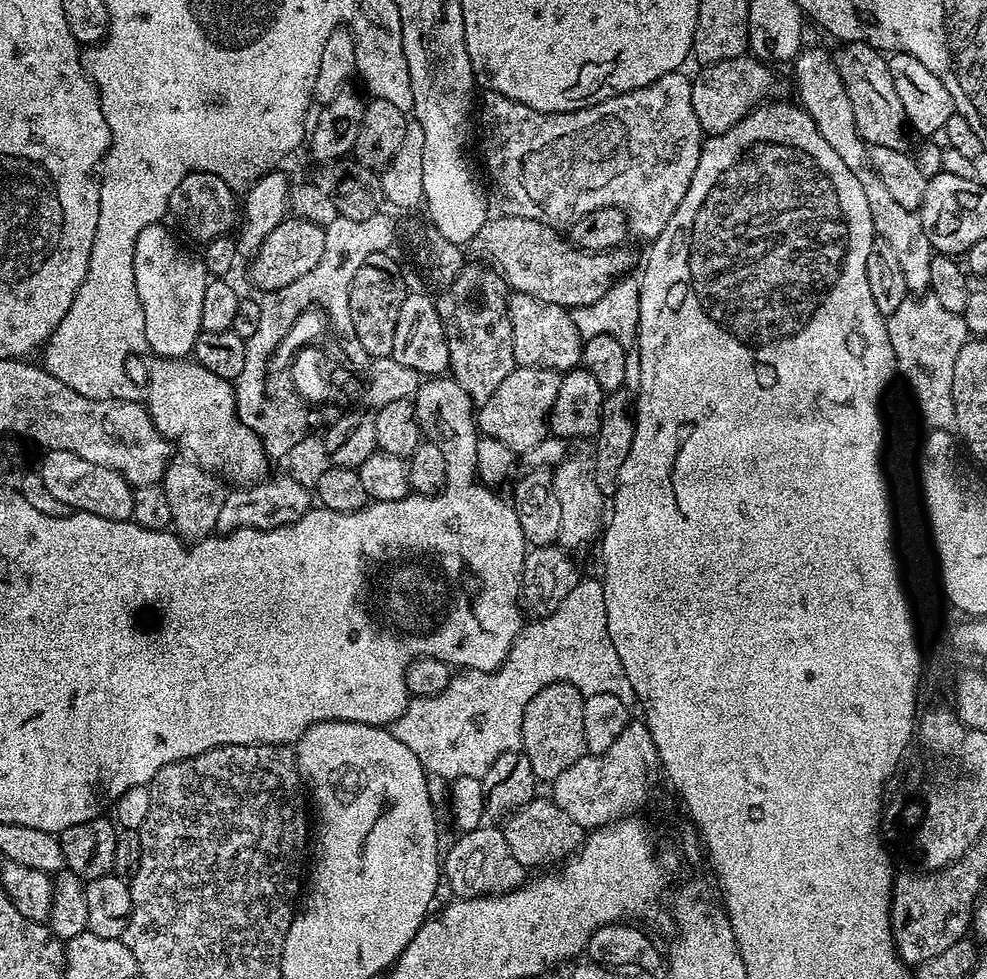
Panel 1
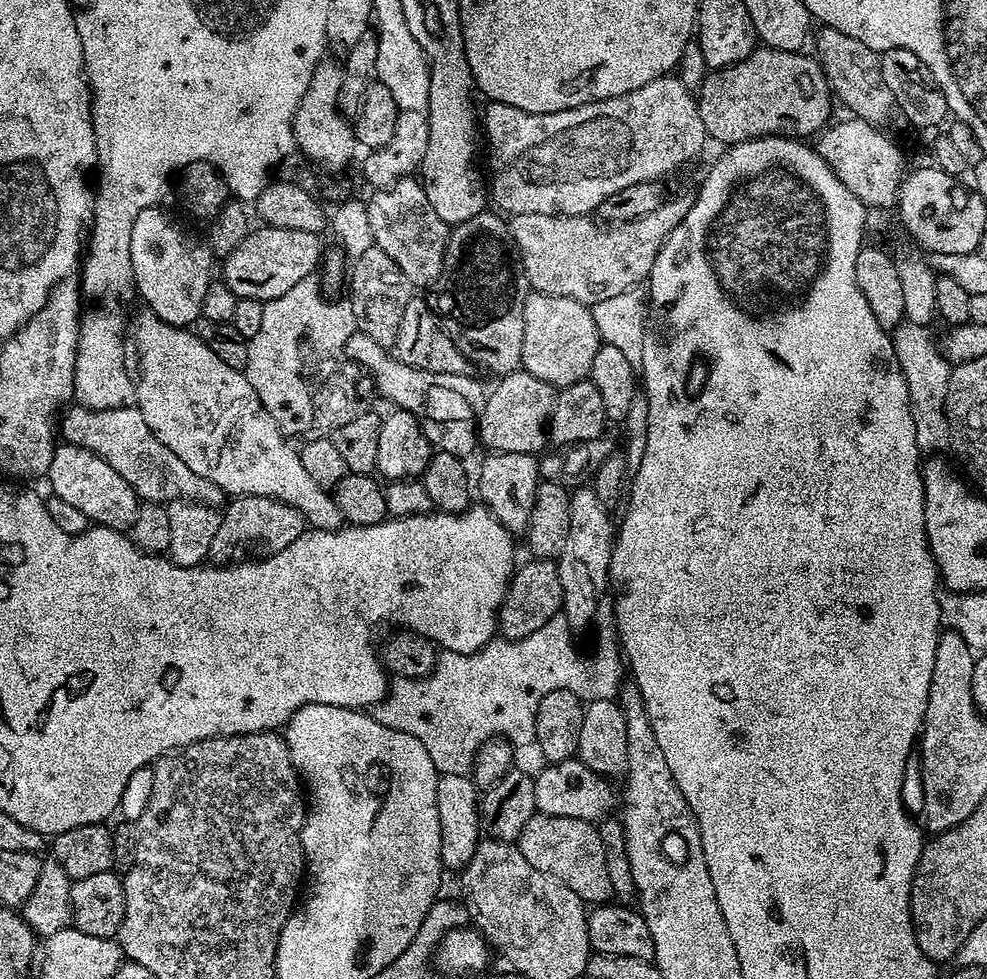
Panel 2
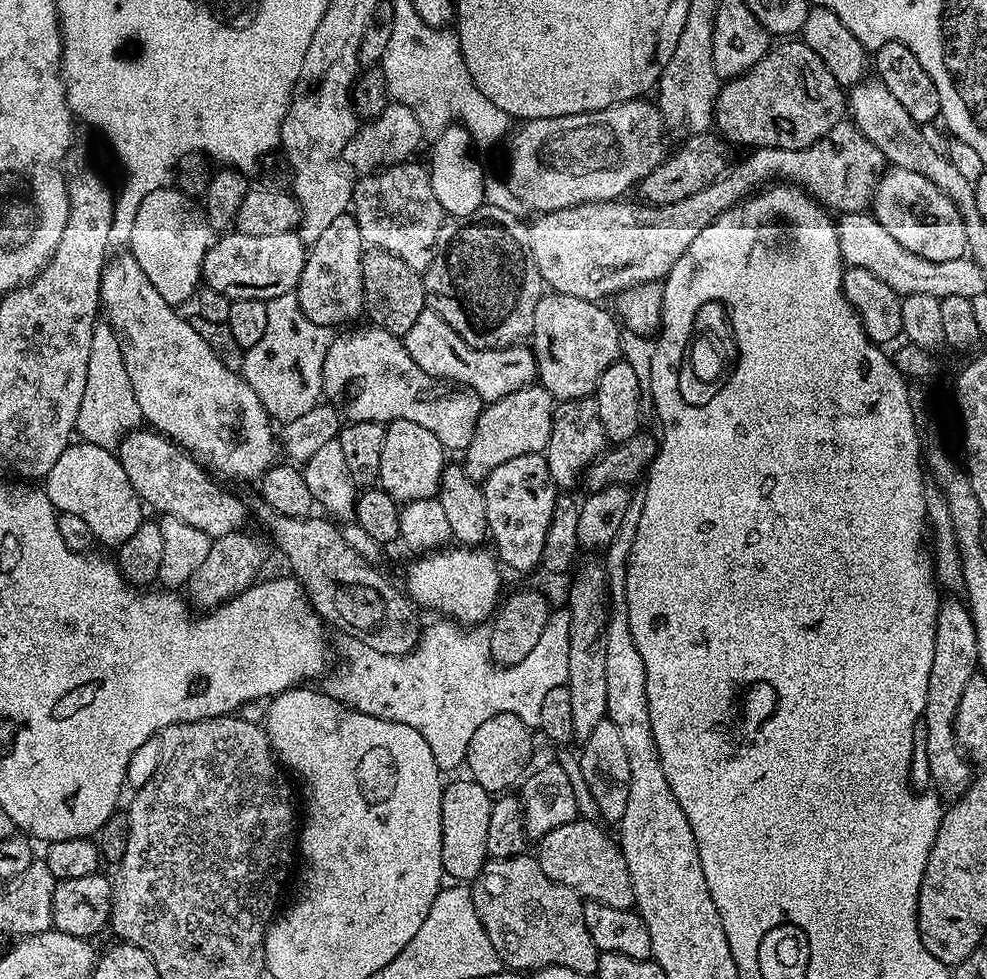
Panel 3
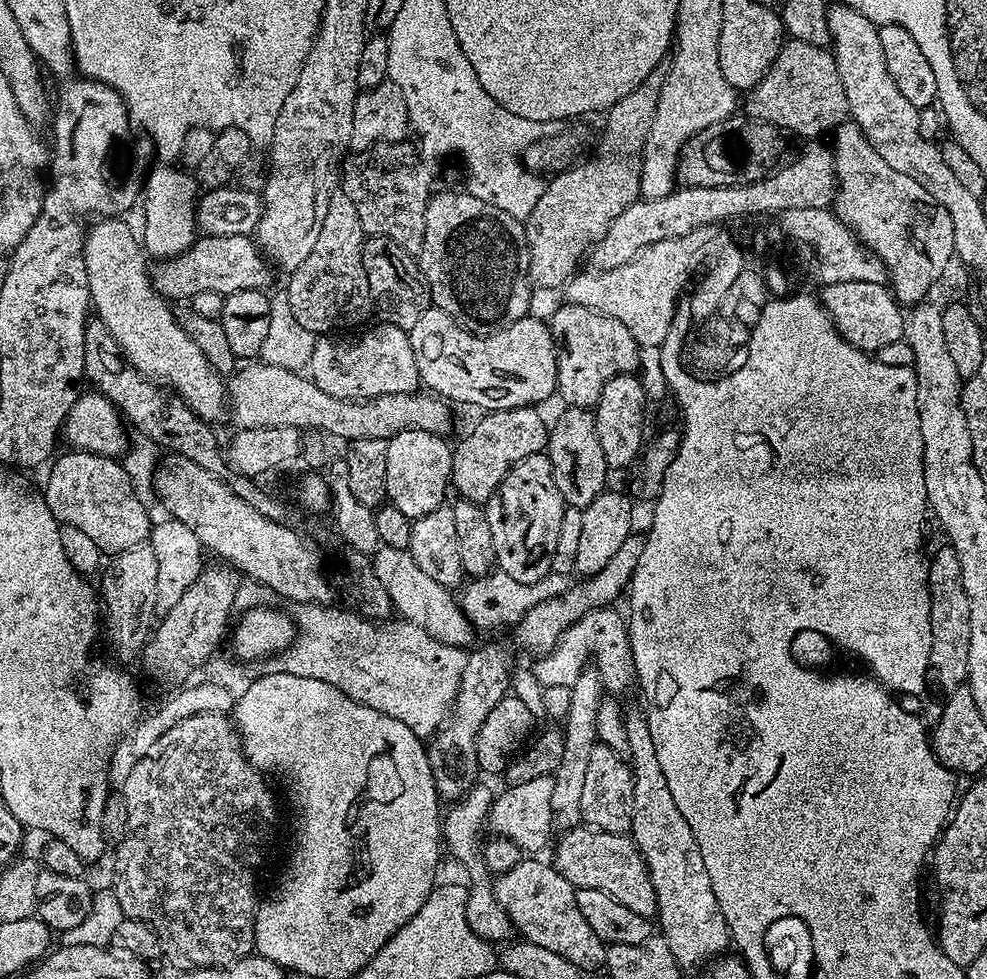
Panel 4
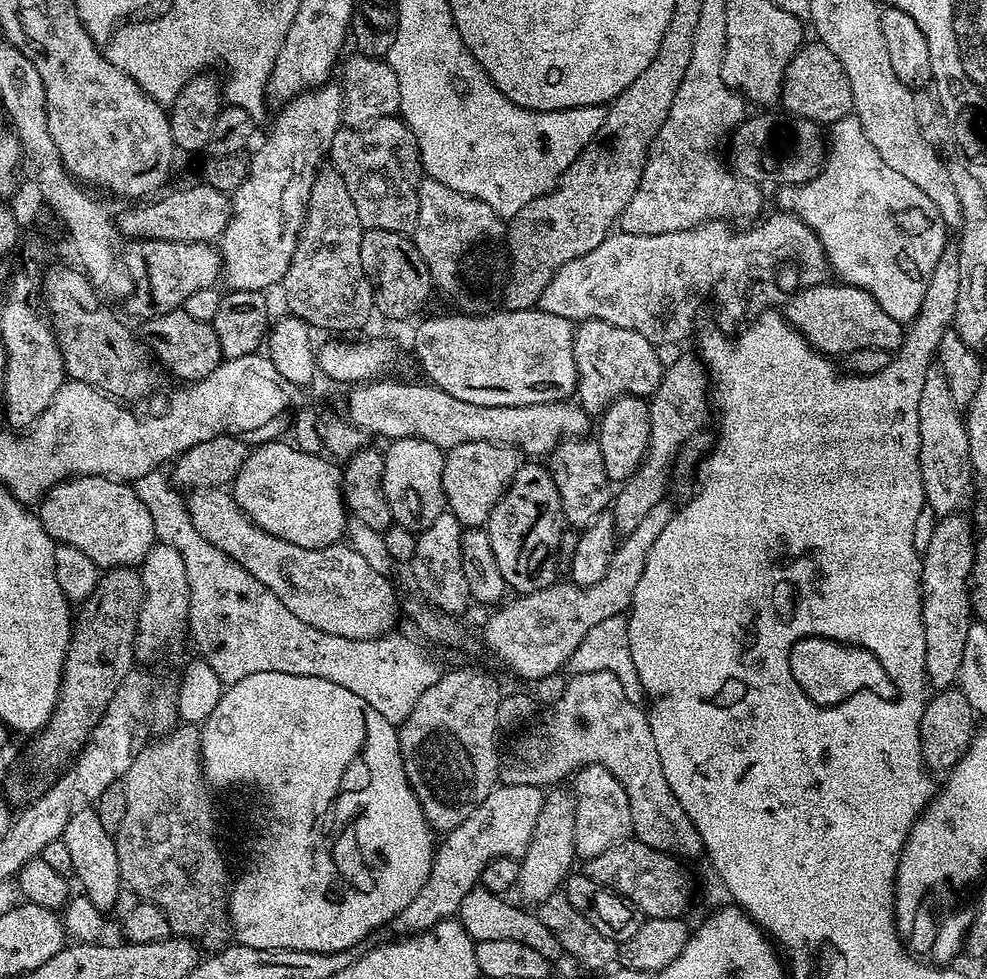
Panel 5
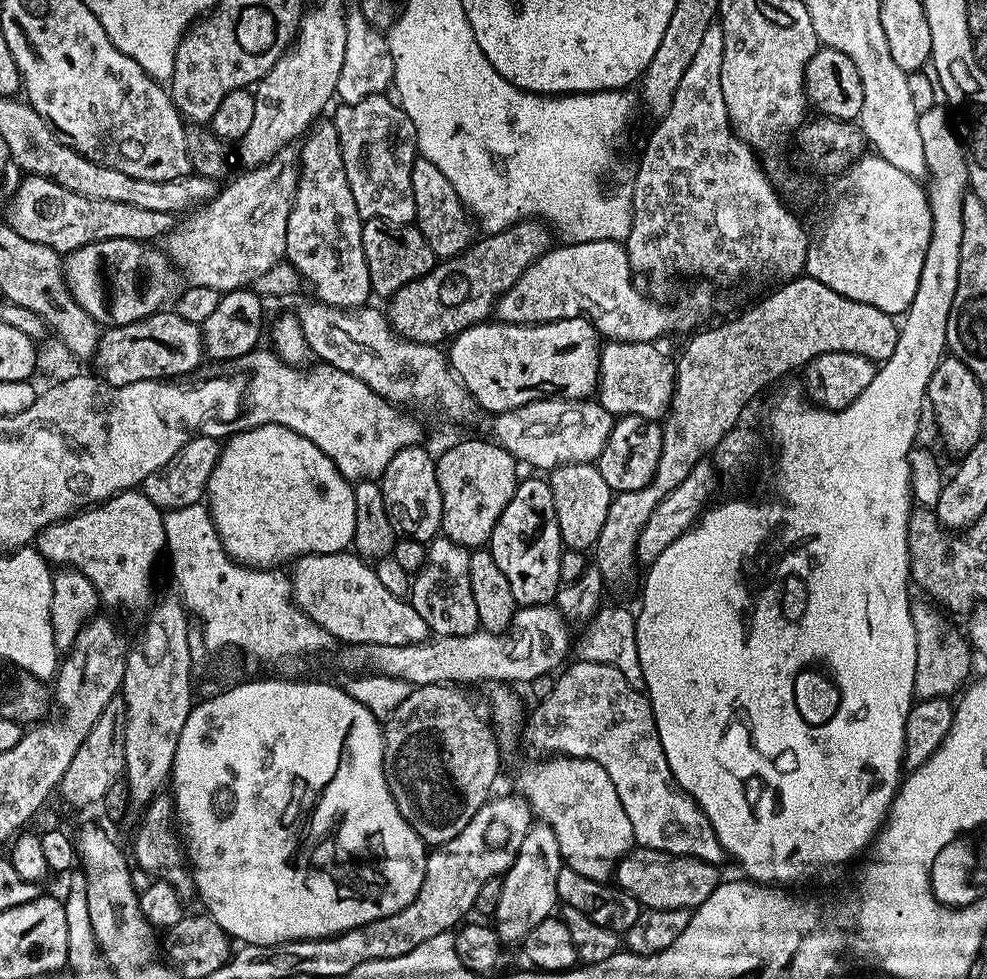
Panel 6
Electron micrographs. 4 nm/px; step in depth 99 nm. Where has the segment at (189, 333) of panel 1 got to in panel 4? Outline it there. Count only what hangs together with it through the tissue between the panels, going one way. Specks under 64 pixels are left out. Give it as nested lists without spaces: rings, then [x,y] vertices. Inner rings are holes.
[[[164,162],[159,165],[145,179],[142,184],[142,204],[144,200],[144,236],[142,232],[142,247],[149,257],[167,258],[182,254],[190,247],[192,241],[197,239],[196,201],[198,199],[198,183],[195,175],[183,167],[172,168],[171,163]]]

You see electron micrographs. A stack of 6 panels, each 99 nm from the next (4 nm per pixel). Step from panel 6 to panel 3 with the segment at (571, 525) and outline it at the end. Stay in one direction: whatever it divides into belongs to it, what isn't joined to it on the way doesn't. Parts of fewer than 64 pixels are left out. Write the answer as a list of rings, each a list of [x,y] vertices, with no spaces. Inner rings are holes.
[[[592,396],[573,400],[561,400],[552,409],[552,429],[546,449],[552,483],[560,490],[572,490],[581,483],[590,465],[604,455],[606,437],[602,430],[602,418],[598,418],[598,406]]]

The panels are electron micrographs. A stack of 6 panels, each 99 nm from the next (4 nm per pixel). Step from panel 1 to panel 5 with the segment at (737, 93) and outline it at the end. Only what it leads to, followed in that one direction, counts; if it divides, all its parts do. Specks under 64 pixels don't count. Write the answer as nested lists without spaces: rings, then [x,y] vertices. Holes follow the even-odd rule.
[[[819,42],[801,44],[794,58],[789,60],[784,86],[780,89],[780,100],[789,108],[787,111],[791,115],[813,120],[821,126],[831,126],[835,120],[849,115],[854,108],[850,94],[850,78],[846,78],[842,62],[838,62],[838,58],[830,54],[826,45]]]

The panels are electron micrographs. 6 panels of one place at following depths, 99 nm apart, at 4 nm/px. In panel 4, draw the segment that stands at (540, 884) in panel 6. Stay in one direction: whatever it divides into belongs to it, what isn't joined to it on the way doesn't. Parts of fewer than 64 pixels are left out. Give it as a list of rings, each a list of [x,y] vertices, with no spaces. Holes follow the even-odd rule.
[[[587,668],[578,676],[571,686],[570,710],[567,712],[562,728],[563,752],[559,765],[552,775],[554,795],[550,798],[552,819],[560,830],[571,830],[581,823],[580,807],[582,806],[582,790],[586,787],[586,773],[590,762],[591,751],[598,743],[597,716],[604,699],[603,680],[594,668]]]

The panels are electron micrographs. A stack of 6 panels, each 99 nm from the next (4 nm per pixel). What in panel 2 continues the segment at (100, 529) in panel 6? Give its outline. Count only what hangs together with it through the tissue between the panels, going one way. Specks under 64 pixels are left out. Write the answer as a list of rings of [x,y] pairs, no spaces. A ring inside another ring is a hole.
[[[61,443],[50,462],[46,483],[52,487],[51,495],[82,510],[82,514],[86,514],[86,518],[93,525],[113,528],[119,532],[131,529],[138,507],[136,491],[129,486],[126,478],[122,478],[122,474],[118,474],[118,470],[102,462],[98,454],[77,444]]]

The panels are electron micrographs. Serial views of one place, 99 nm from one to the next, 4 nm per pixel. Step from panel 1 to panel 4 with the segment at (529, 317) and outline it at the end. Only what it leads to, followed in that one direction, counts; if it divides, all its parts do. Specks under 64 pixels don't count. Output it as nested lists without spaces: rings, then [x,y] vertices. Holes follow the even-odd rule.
[[[564,302],[561,305],[561,308],[553,314],[552,320],[550,319],[552,334],[558,341],[556,390],[559,399],[565,400],[563,402],[565,405],[592,410],[599,402],[602,390],[606,386],[606,382],[610,382],[610,378],[627,376],[639,369],[641,347],[636,343],[634,334],[630,334],[630,330],[626,330],[626,326],[622,326],[622,322],[618,322],[618,318],[610,318],[606,314],[583,308],[577,304]]]

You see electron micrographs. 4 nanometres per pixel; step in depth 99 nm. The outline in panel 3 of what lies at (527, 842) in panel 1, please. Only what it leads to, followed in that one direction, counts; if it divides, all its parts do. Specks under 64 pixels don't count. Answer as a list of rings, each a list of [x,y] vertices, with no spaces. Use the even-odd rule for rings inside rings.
[[[577,818],[571,820],[566,826],[558,826],[539,837],[538,844],[540,844],[538,859],[546,878],[574,890],[584,900],[602,902],[606,906],[618,906],[619,908],[633,907],[632,884],[628,881],[628,867],[624,852],[620,849],[619,843],[613,837],[611,840],[598,825],[591,824],[583,818]]]

